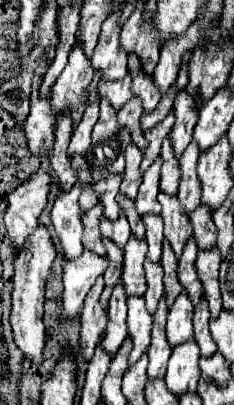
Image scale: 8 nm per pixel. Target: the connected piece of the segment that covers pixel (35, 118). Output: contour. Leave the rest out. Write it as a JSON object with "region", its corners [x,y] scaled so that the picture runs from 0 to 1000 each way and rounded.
{"region":[[[184,163],[184,173],[167,173],[167,183],[150,188],[150,222],[132,237],[132,277],[98,311],[98,326],[115,341],[115,370],[141,390],[218,380],[226,316],[244,306],[244,301],[218,301],[218,262],[201,262],[201,242],[167,247],[167,237],[158,237],[167,207],[175,207],[175,193],[192,178],[201,178],[201,163]]]}

